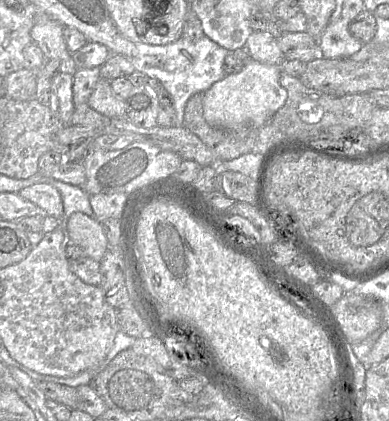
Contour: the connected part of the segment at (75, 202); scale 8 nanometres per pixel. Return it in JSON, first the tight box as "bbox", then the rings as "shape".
{"bbox":[25,173,94,245],"shape":[[[40,173],[25,179],[32,179],[32,183],[48,183],[54,186],[60,193],[63,202],[63,216],[61,218],[61,229],[65,234],[66,245],[70,240],[67,231],[67,220],[74,212],[82,212],[90,217],[94,217],[94,211],[91,207],[89,194],[82,186],[75,186],[60,180],[56,180]]]}

